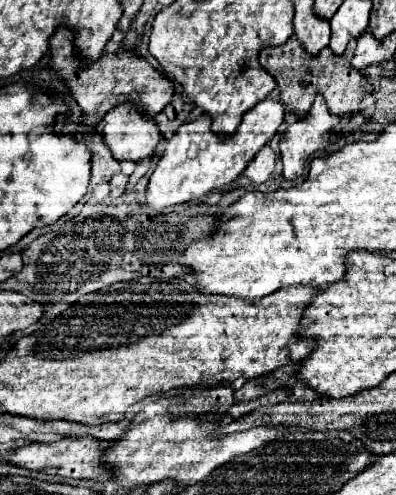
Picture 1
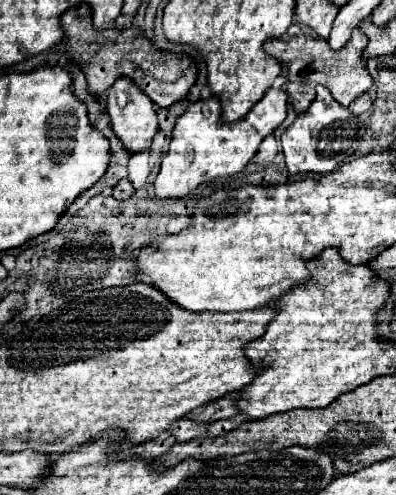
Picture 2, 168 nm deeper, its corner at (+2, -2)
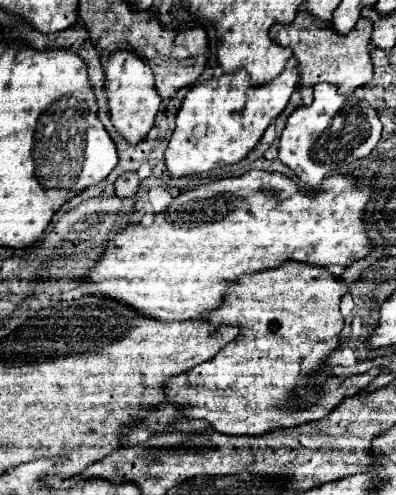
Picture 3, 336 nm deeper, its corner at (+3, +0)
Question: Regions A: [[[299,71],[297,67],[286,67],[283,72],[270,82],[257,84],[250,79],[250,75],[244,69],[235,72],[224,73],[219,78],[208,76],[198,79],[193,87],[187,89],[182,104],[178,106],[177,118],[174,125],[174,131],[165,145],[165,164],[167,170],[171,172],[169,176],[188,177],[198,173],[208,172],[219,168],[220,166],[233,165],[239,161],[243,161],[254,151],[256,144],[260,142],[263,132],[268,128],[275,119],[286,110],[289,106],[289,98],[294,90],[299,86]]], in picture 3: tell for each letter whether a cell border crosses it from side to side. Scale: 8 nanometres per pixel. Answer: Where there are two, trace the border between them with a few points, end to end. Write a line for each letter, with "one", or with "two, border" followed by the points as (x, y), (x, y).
A: one

